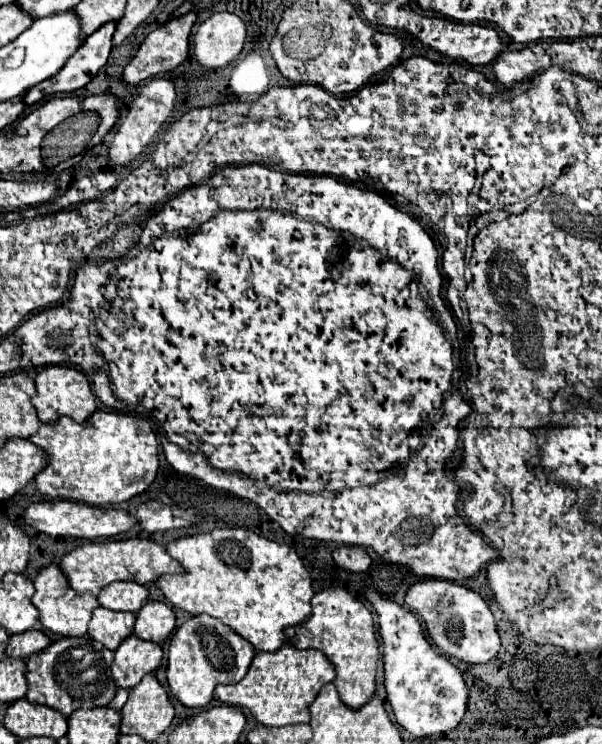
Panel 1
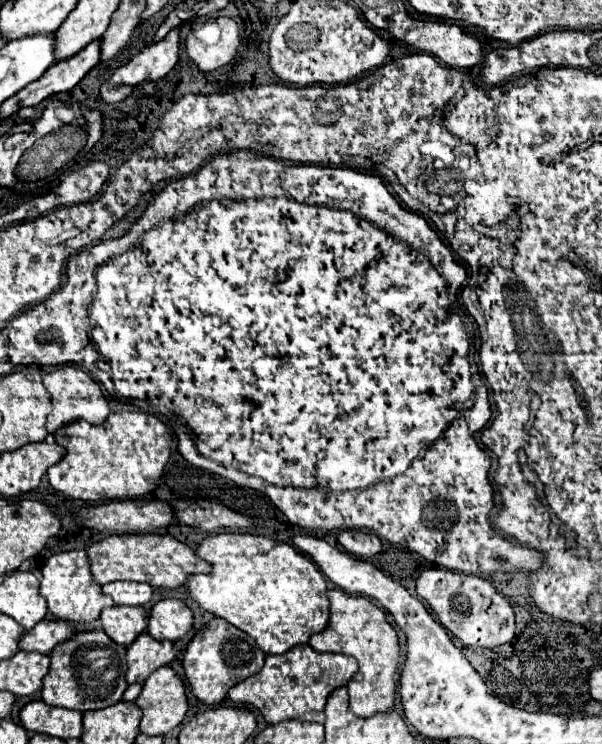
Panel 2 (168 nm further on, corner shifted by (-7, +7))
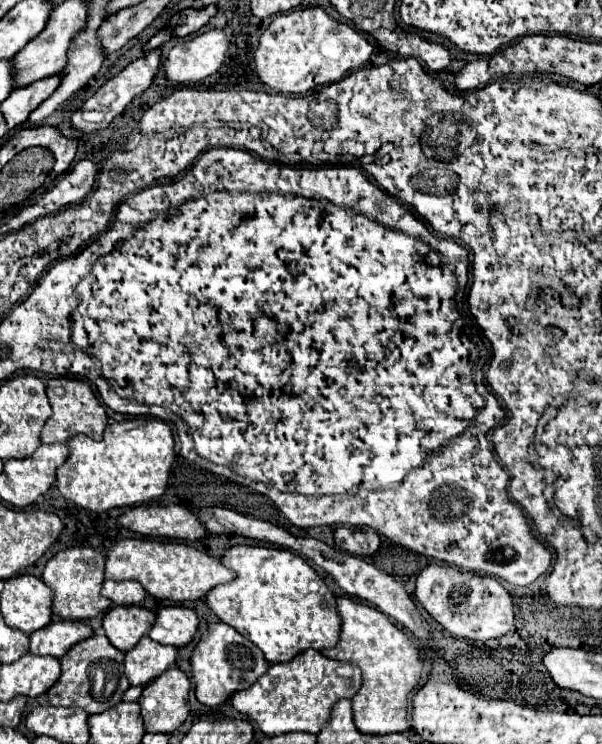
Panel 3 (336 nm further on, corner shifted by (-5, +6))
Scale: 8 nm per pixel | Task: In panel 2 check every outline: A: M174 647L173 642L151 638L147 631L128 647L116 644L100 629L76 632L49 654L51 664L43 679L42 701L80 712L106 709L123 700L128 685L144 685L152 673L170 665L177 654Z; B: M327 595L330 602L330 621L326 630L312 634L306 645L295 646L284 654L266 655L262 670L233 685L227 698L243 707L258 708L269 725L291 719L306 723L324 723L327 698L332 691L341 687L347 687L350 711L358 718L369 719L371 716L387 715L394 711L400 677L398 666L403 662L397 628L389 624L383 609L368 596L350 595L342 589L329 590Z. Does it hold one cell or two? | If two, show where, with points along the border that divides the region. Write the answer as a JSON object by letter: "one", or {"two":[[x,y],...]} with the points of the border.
{"A":{"two":[[127,647],[124,677],[129,684]]},"B":{"two":[[307,644],[318,651],[345,653],[354,658],[358,669],[348,681],[347,686]]}}

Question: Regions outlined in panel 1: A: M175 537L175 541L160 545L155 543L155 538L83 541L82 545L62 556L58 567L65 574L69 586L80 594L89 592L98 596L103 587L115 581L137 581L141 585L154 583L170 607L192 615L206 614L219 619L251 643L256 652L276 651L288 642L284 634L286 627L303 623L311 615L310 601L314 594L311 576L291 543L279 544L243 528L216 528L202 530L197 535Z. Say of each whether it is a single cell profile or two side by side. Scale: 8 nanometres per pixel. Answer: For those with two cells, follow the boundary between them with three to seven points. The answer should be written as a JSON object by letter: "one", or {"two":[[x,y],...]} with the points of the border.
{"A":{"two":[[165,543],[164,549],[180,565],[183,572],[163,573],[154,582]]}}

